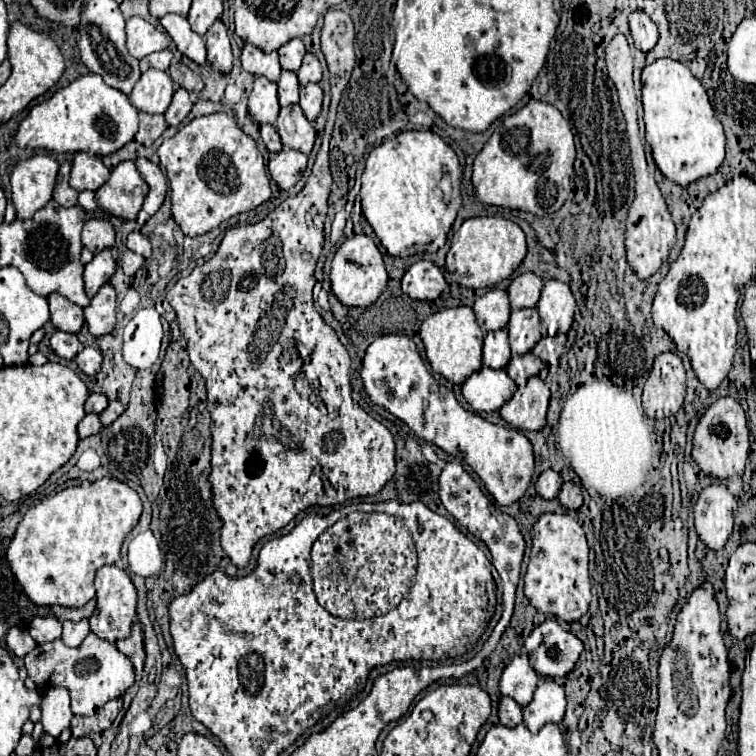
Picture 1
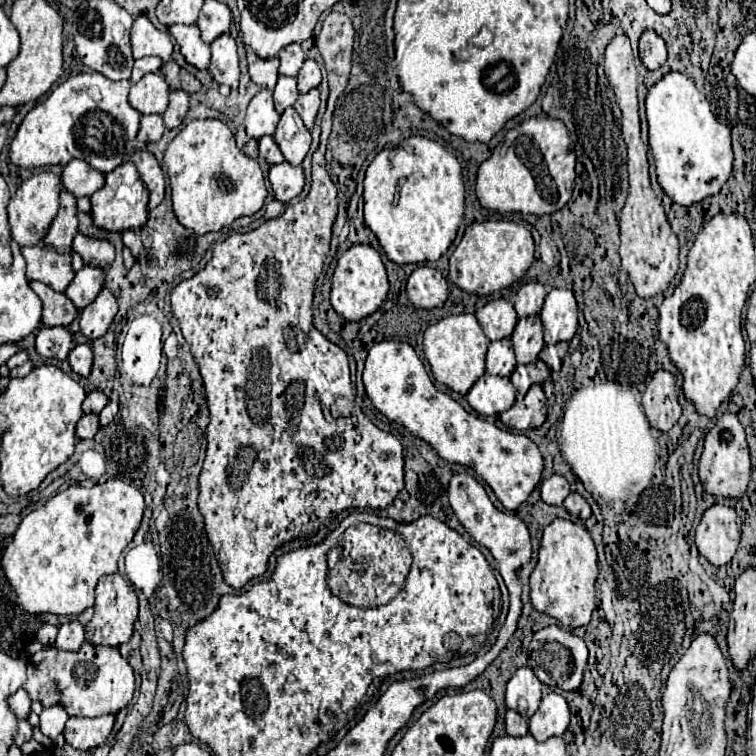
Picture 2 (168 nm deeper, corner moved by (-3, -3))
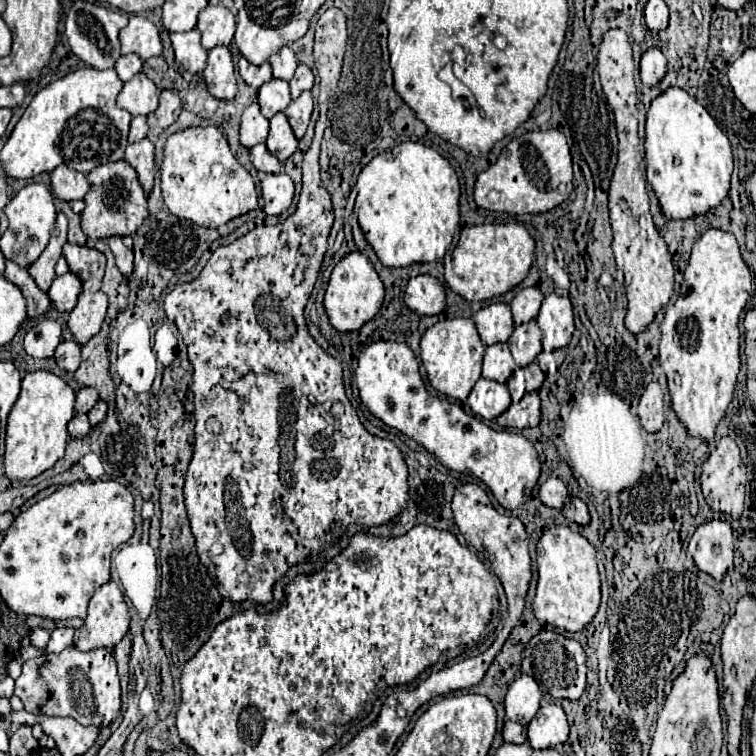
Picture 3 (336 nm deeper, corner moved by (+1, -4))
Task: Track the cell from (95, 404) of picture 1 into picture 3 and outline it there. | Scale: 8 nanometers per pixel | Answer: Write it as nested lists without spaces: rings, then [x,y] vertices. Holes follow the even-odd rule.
[[[83,387],[83,389],[75,395],[75,411],[77,411],[77,413],[87,413],[97,401],[99,401],[97,391],[91,389],[91,387]]]

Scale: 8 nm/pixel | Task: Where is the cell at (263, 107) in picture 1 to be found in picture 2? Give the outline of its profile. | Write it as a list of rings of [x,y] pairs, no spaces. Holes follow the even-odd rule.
[[[261,88],[249,102],[245,116],[245,130],[249,136],[261,138],[265,134],[275,134],[277,122],[279,122],[279,112],[273,106],[273,92]]]

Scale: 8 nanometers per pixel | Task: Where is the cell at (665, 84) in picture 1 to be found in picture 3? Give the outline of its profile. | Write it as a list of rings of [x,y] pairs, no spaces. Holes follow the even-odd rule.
[[[671,87],[661,93],[647,111],[647,181],[651,183],[661,213],[667,219],[689,219],[705,215],[729,193],[733,153],[727,135],[713,117],[687,91]]]

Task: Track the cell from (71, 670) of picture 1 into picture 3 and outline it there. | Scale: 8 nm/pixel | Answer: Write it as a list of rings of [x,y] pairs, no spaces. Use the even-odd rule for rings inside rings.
[[[67,647],[59,655],[45,653],[23,663],[23,673],[15,681],[15,695],[25,703],[25,711],[49,717],[73,717],[81,725],[107,727],[121,715],[121,689],[117,665],[109,649],[79,651]]]

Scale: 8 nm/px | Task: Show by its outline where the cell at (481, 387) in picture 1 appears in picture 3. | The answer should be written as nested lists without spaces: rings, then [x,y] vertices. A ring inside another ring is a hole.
[[[481,377],[469,393],[467,405],[475,415],[481,415],[483,419],[495,419],[511,405],[511,395],[507,385]]]

